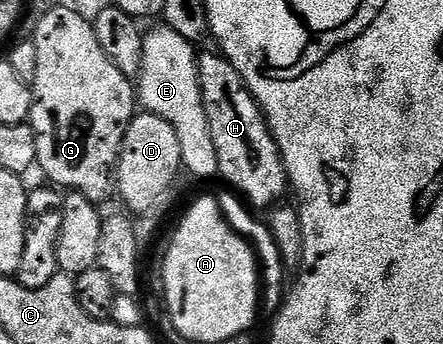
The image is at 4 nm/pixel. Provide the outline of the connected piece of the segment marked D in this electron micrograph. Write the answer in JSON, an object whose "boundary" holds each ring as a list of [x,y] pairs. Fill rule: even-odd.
{"boundary":[[[142,111],[134,115],[125,131],[121,143],[121,155],[117,158],[115,169],[115,192],[126,204],[130,213],[136,214],[147,210],[151,202],[162,199],[165,191],[177,180],[177,175],[182,175],[181,155],[179,154],[179,137],[175,130],[163,118],[152,116],[151,113]]]}

